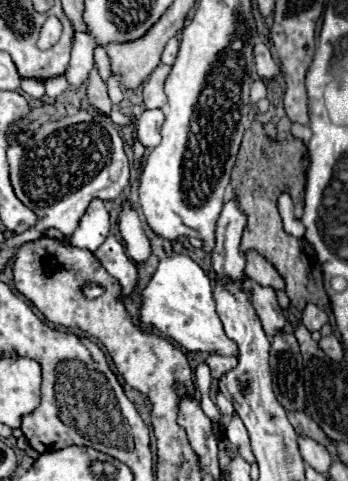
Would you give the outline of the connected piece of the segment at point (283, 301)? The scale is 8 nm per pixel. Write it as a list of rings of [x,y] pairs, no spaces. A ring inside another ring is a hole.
[[[250,250],[246,254],[246,268],[244,268],[244,274],[248,278],[252,278],[254,282],[262,284],[262,286],[270,286],[276,290],[278,294],[278,302],[280,306],[286,310],[288,308],[288,296],[284,294],[284,280],[282,276],[276,272],[276,268],[264,258],[260,256],[256,250]]]

